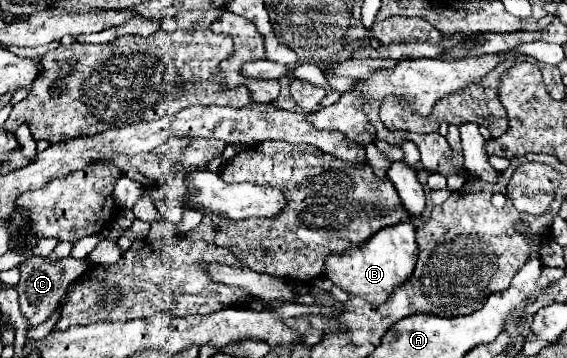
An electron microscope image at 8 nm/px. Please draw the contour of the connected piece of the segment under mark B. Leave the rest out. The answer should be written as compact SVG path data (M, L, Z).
M395 223L387 229L381 229L379 233L375 233L375 237L371 237L371 241L365 241L363 245L351 245L351 249L347 249L347 253L333 253L331 257L327 257L325 261L325 277L333 281L333 285L341 287L343 291L347 291L353 297L363 297L369 303L381 305L387 301L389 293L401 285L415 269L417 263L417 243L415 243L415 227L411 223Z

